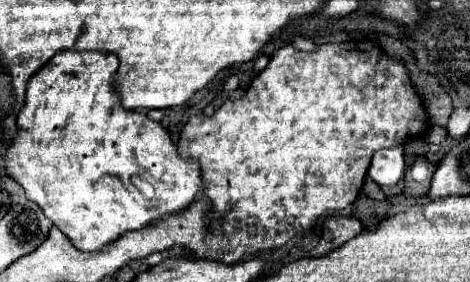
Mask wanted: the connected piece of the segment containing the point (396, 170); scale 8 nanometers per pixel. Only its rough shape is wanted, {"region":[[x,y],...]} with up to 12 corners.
{"region":[[403,148],[373,154],[367,174],[379,186],[393,186],[405,172]]}

